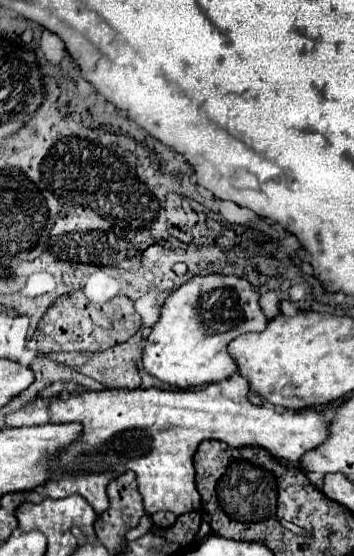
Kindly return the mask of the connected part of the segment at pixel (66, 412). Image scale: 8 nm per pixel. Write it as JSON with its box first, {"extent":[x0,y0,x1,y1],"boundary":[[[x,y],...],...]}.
{"extent":[43,385,331,515],"boundary":[[[207,385],[199,391],[107,389],[69,395],[65,401],[57,397],[51,401],[51,421],[81,423],[83,435],[55,459],[51,477],[43,487],[53,499],[77,493],[85,497],[97,513],[103,513],[109,505],[105,493],[107,483],[131,469],[149,515],[157,511],[183,515],[201,507],[201,497],[195,489],[193,462],[201,441],[219,439],[227,441],[231,447],[257,445],[271,451],[279,461],[297,465],[305,453],[317,449],[329,435],[331,421],[325,419],[321,411],[271,411],[275,409],[269,405],[255,407],[247,399],[231,401],[223,397],[219,385]]]}

